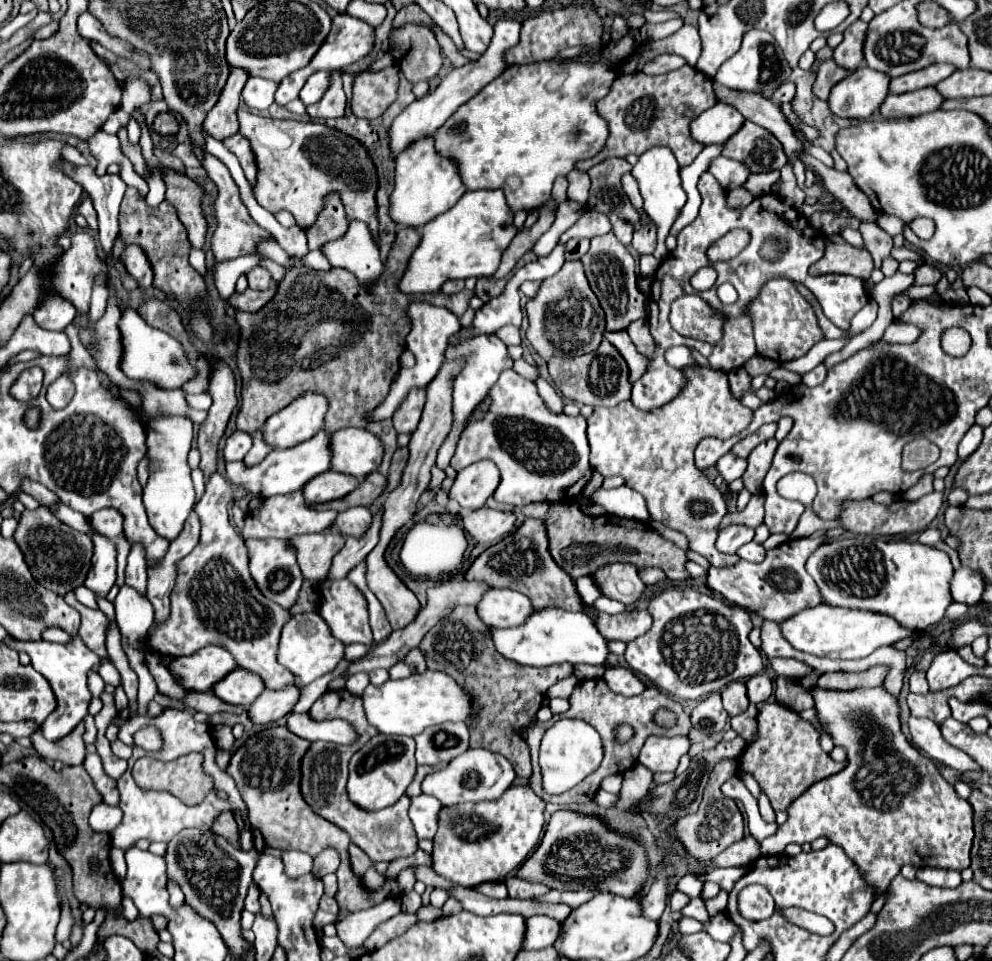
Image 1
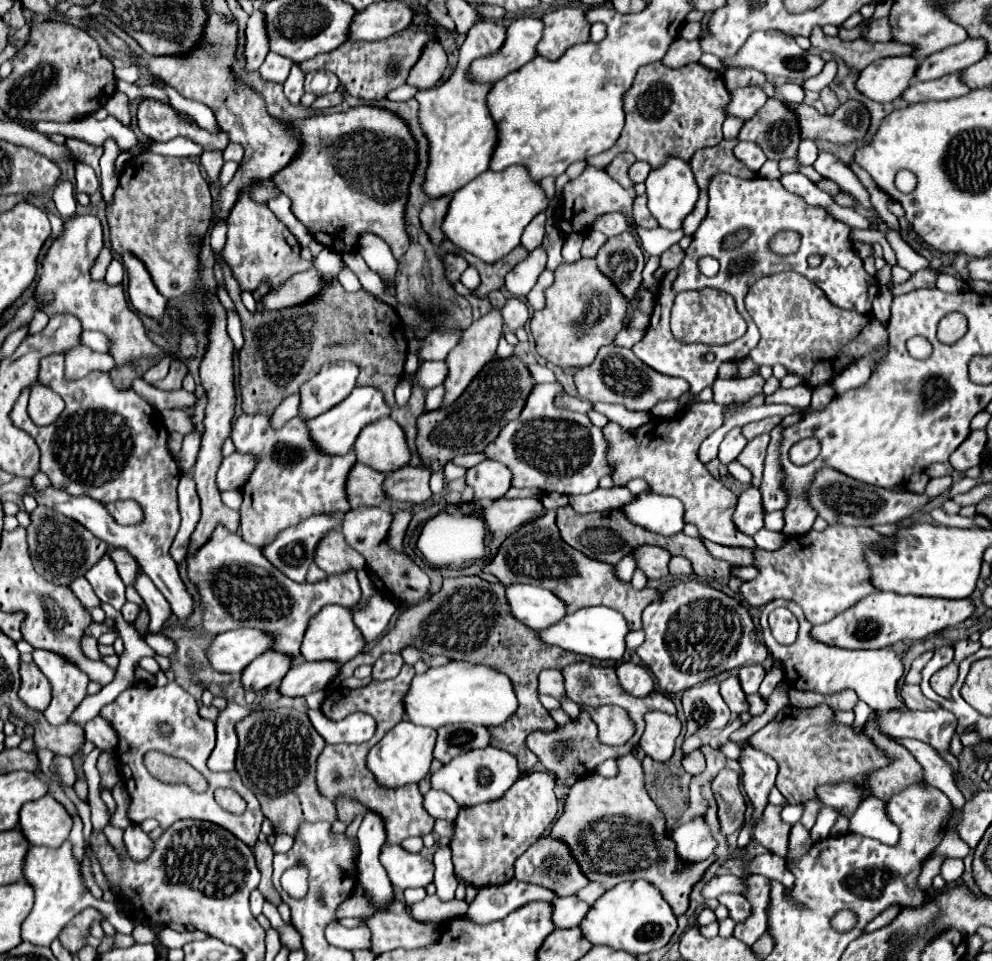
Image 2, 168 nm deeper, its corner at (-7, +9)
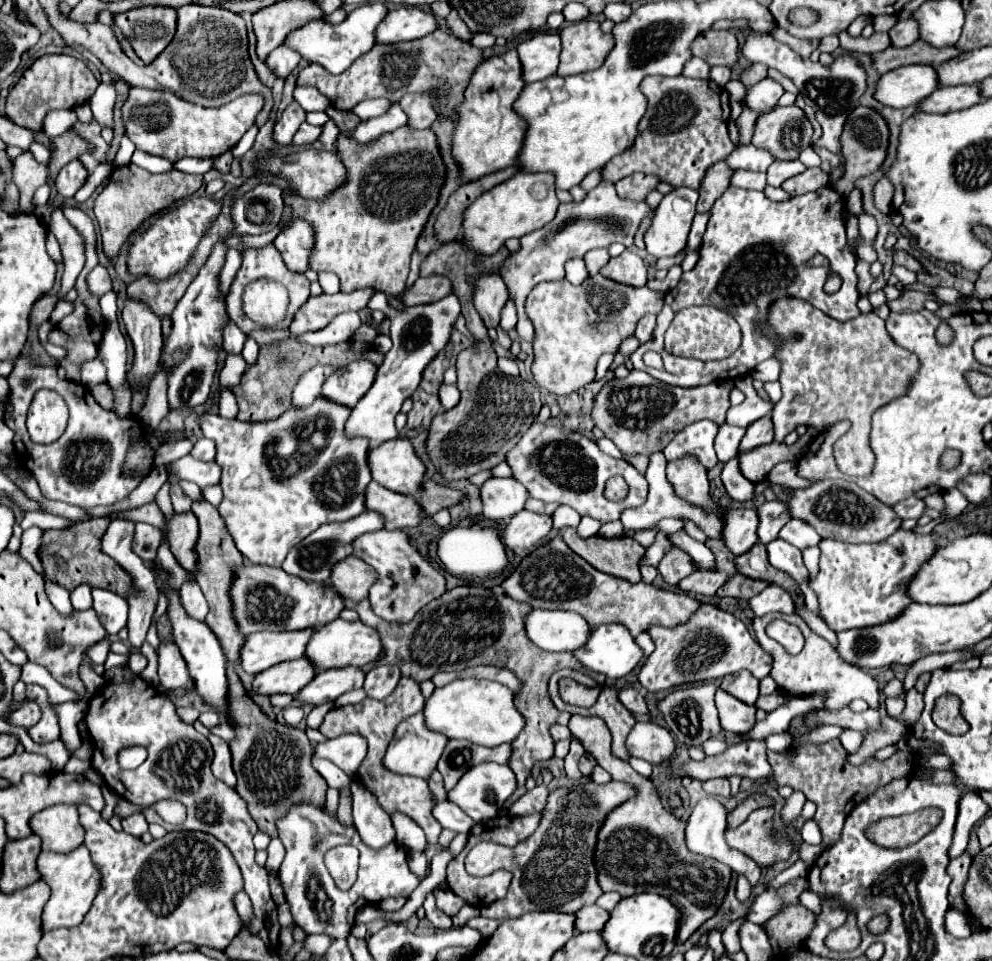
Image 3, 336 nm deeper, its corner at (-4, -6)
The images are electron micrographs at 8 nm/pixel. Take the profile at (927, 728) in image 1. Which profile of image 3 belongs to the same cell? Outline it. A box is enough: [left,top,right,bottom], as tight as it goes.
[753,612,879,712]

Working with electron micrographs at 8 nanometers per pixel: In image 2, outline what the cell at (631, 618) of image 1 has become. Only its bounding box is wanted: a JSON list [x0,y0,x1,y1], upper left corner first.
[484,511,660,629]

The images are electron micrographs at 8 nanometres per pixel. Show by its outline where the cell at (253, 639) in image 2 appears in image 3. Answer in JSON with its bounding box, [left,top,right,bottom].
[239,630,313,676]

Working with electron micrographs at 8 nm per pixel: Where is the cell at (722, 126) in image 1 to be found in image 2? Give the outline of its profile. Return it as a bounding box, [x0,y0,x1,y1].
[728,85,768,121]

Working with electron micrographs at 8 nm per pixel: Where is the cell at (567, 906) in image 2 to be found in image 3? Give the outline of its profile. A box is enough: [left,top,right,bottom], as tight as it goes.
[575,904,609,932]

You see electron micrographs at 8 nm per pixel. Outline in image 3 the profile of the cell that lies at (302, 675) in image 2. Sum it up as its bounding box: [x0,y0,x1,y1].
[297,668,365,706]

